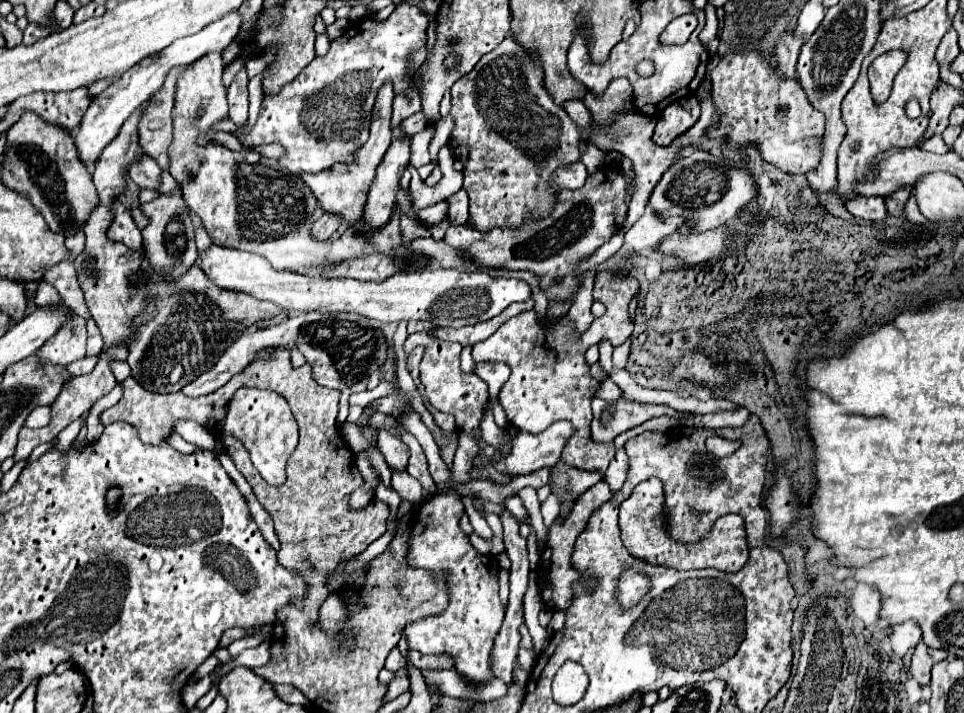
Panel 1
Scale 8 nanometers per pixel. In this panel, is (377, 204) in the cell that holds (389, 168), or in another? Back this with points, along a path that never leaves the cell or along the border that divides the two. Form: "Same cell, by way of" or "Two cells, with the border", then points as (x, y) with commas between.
Same cell, by way of (384, 186)

